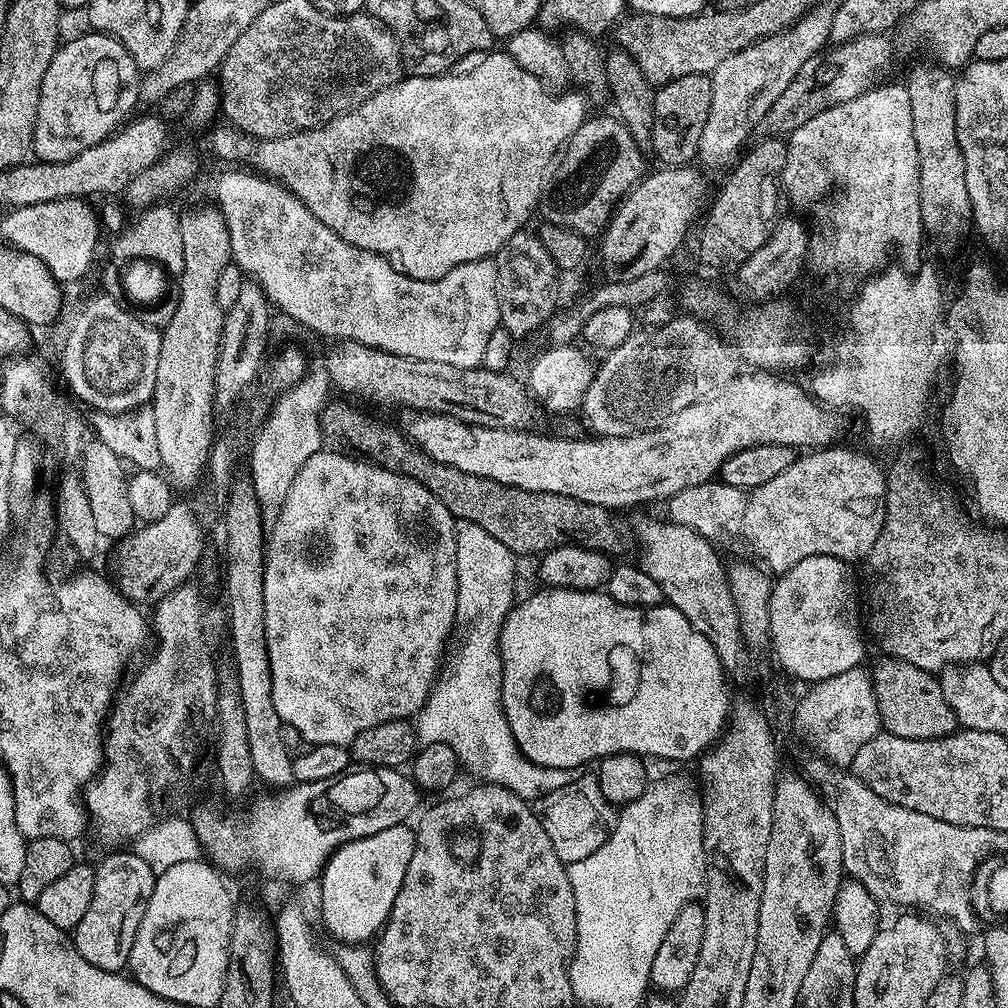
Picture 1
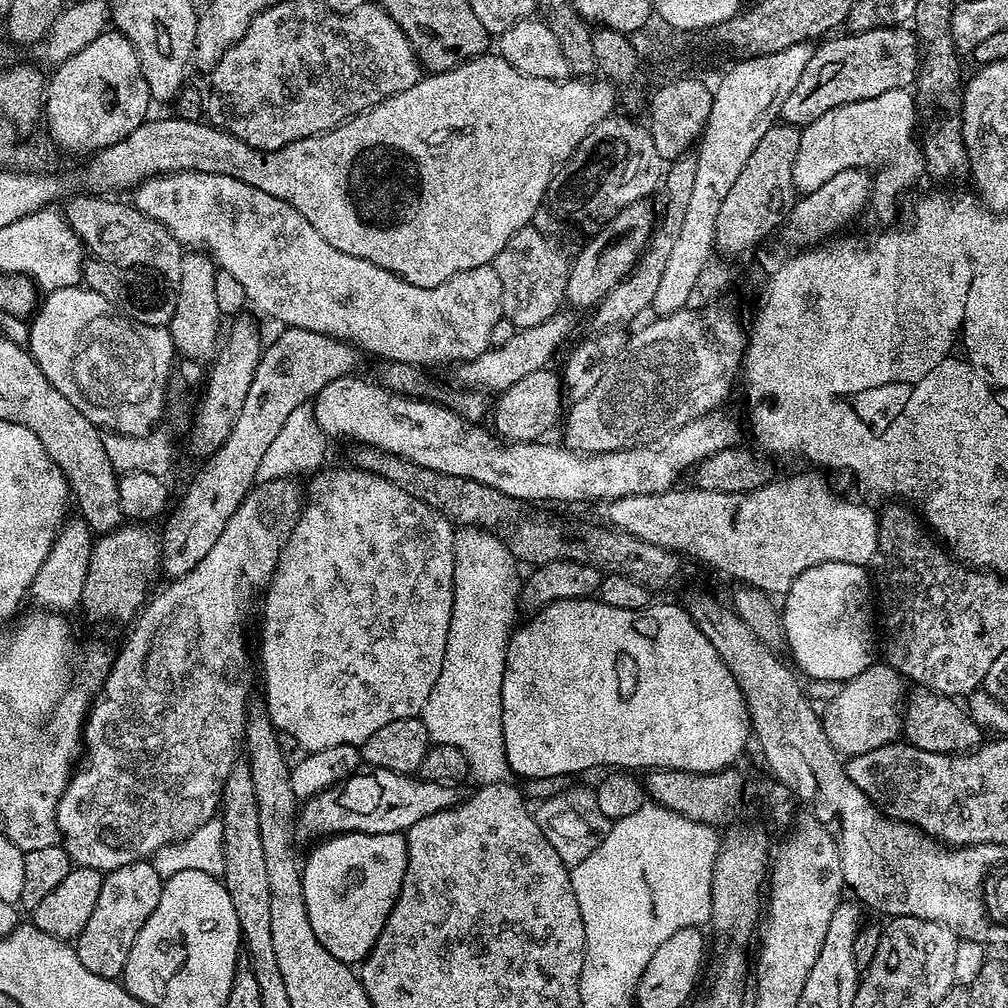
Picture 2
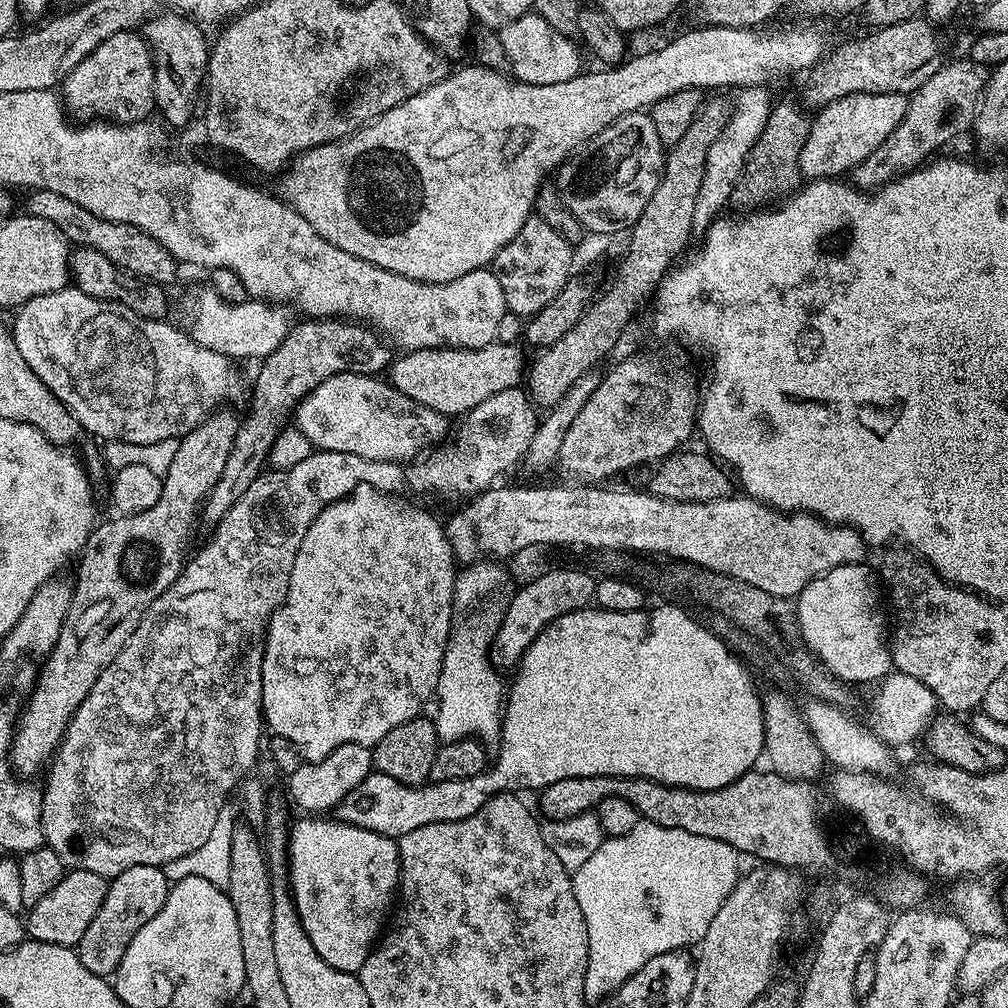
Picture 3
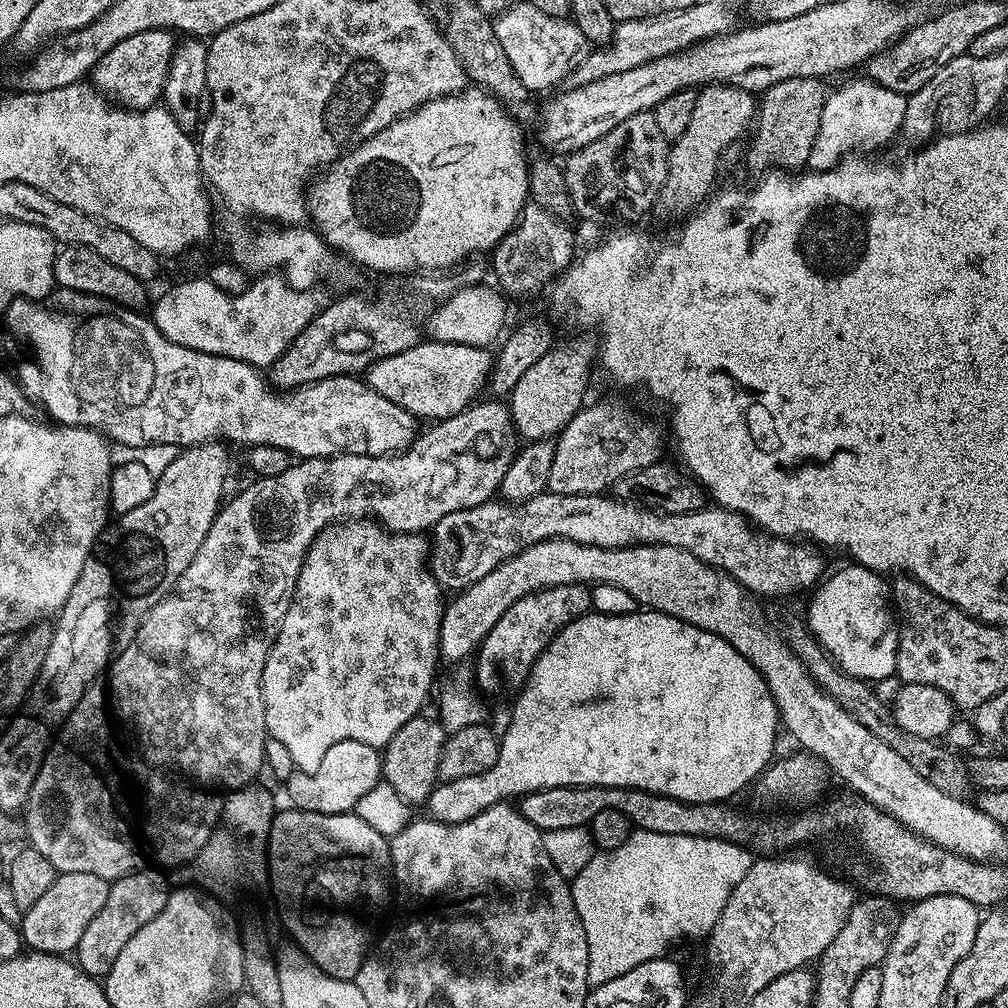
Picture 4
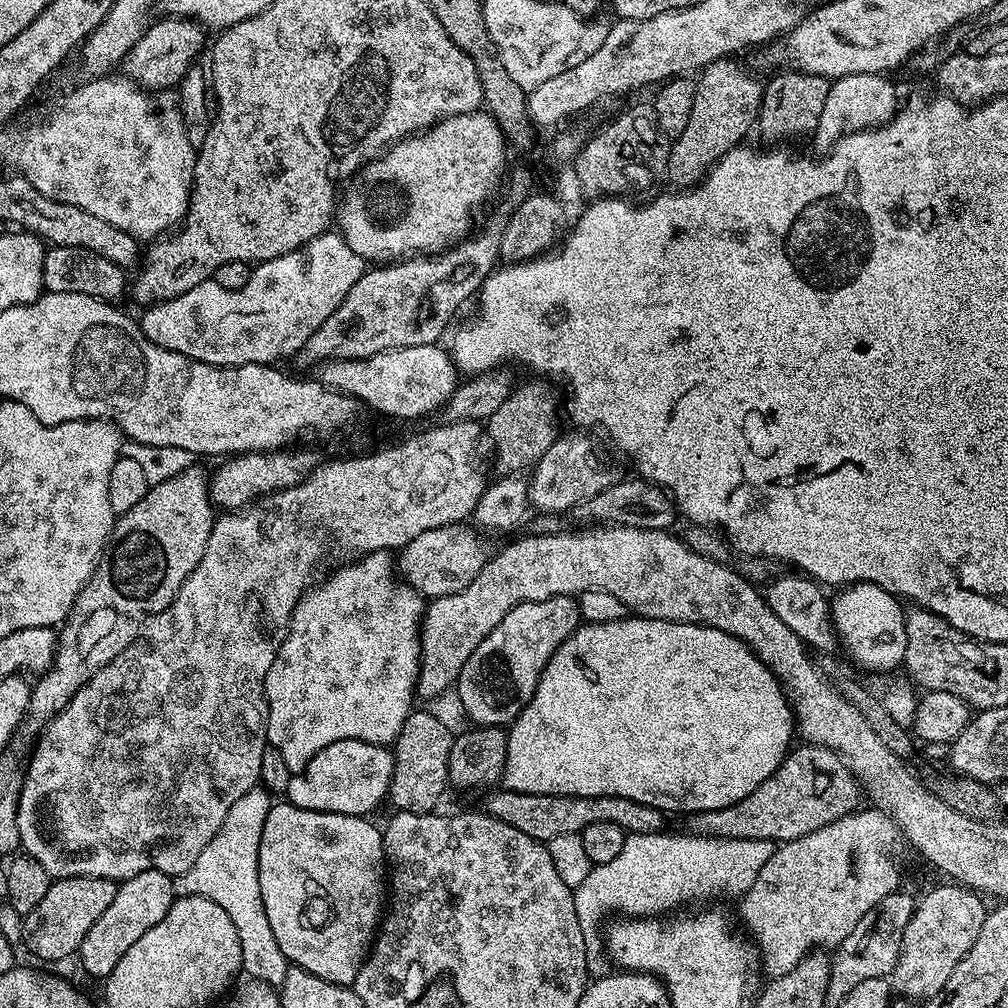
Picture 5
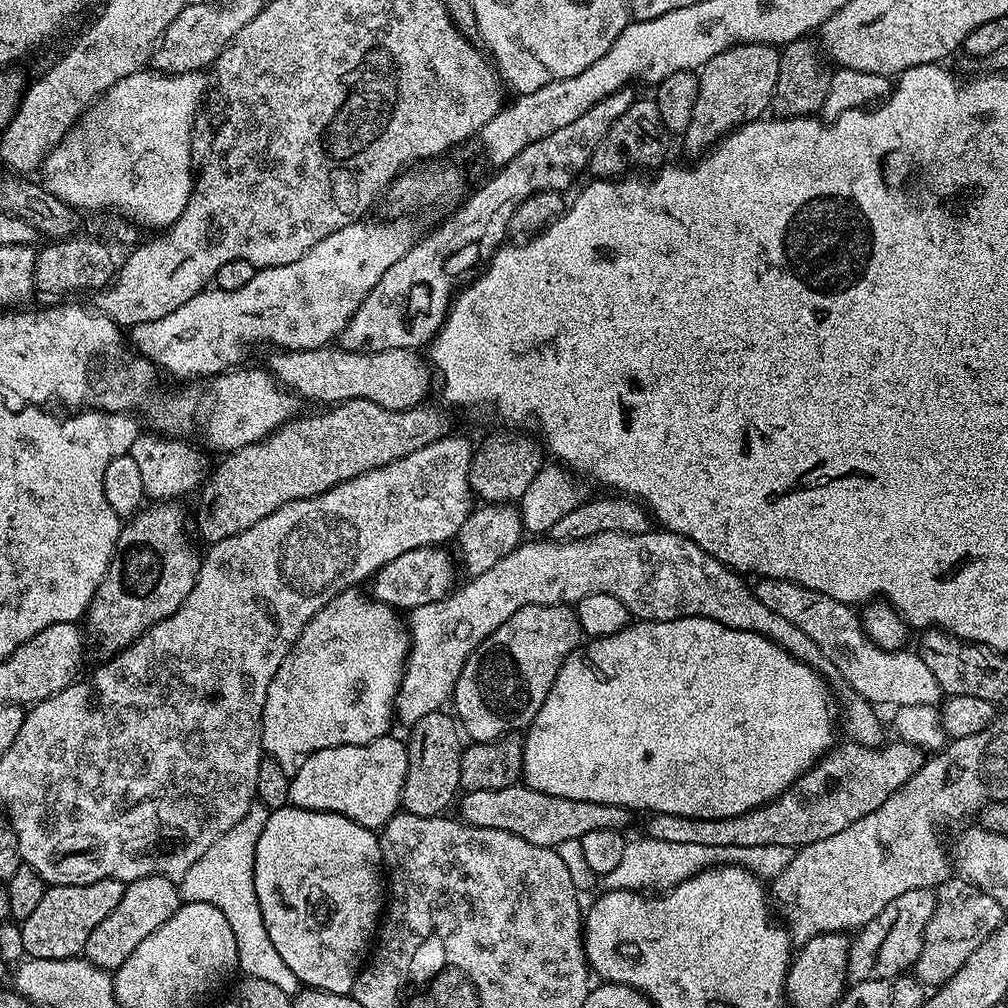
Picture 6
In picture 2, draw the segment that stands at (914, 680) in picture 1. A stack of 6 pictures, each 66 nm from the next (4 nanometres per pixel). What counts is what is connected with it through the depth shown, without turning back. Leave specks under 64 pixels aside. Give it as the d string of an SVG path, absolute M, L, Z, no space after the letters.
M919 686L907 693L906 707L902 712L902 736L918 750L930 750L934 754L947 756L971 752L982 743L982 729L972 721L963 703Z

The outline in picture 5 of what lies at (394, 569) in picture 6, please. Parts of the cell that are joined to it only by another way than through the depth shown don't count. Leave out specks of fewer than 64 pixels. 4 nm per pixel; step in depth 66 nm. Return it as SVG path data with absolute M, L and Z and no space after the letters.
M471 523L447 524L436 527L410 541L398 554L398 570L403 581L427 599L456 594L470 586L490 559L490 551L484 545L485 537Z

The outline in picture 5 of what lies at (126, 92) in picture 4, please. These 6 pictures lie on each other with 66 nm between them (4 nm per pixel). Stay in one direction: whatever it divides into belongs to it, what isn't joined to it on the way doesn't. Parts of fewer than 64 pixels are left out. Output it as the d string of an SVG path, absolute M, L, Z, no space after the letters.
M163 18L149 23L147 32L126 54L122 65L123 75L135 84L149 90L172 90L184 75L197 63L204 48L205 29L195 20L187 18Z

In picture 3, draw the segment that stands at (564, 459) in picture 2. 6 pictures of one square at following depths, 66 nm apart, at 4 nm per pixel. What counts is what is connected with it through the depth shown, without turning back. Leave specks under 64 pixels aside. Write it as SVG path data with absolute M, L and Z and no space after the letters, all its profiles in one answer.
M353 372L334 374L334 378L326 378L326 382L322 382L305 400L296 405L294 418L295 416L294 428L309 440L313 449L354 454L367 460L409 462L408 460L414 459L419 452L427 453L433 446L439 445L436 444L439 440L447 441L450 436L450 428L448 432L450 420L447 415L431 409L430 406L412 401L379 375L363 376Z

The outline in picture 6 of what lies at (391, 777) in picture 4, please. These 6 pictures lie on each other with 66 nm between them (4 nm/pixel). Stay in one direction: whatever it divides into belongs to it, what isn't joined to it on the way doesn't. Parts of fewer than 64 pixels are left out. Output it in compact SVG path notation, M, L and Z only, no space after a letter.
M439 710L426 714L424 718L411 725L408 745L408 765L406 782L400 803L403 811L415 816L438 816L447 813L448 803L457 799L460 787L460 744L461 729L457 721L447 711Z

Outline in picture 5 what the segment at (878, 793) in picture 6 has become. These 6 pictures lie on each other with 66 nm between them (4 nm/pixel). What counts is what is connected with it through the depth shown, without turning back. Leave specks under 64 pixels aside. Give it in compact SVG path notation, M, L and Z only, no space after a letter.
M801 743L793 747L784 761L778 766L778 770L754 794L748 794L742 798L742 802L734 802L734 806L726 806L722 810L702 810L690 812L683 817L683 831L690 836L702 838L738 838L739 840L770 840L783 842L802 838L806 834L814 834L816 830L822 830L824 826L830 826L832 822L838 822L838 818L849 816L851 812L861 807L862 785L856 779L848 761L839 756L834 750L823 748L821 744Z

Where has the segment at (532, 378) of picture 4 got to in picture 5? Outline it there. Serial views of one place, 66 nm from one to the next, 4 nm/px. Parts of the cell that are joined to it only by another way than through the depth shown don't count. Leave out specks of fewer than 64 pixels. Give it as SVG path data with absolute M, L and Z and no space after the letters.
M551 383L524 384L513 387L511 395L488 417L486 432L494 442L496 468L499 475L519 475L531 469L546 454L560 435L558 402Z

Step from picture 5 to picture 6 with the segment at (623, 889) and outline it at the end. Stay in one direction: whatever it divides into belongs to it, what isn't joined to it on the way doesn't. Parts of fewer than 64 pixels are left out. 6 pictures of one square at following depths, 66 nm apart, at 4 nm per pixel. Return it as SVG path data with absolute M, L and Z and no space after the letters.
M632 838L628 840L626 851L623 852L618 867L610 870L610 874L603 877L602 884L608 890L617 888L667 890L716 865L736 865L748 869L759 878L774 878L791 862L793 855L793 849L787 844L693 846L682 842L658 842L647 838L641 840Z

